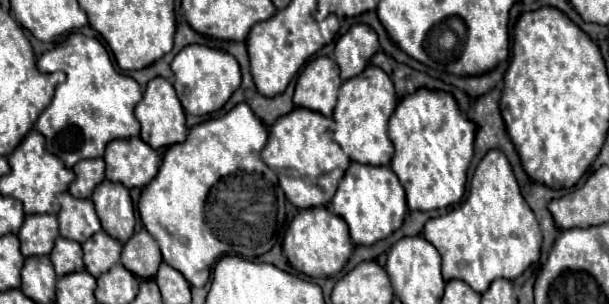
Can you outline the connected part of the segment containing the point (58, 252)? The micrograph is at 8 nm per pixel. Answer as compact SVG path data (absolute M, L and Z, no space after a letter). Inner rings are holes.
M58 237L56 245L50 253L50 259L52 259L52 265L54 265L58 277L84 271L82 247L76 245L76 241L68 241L64 237Z

